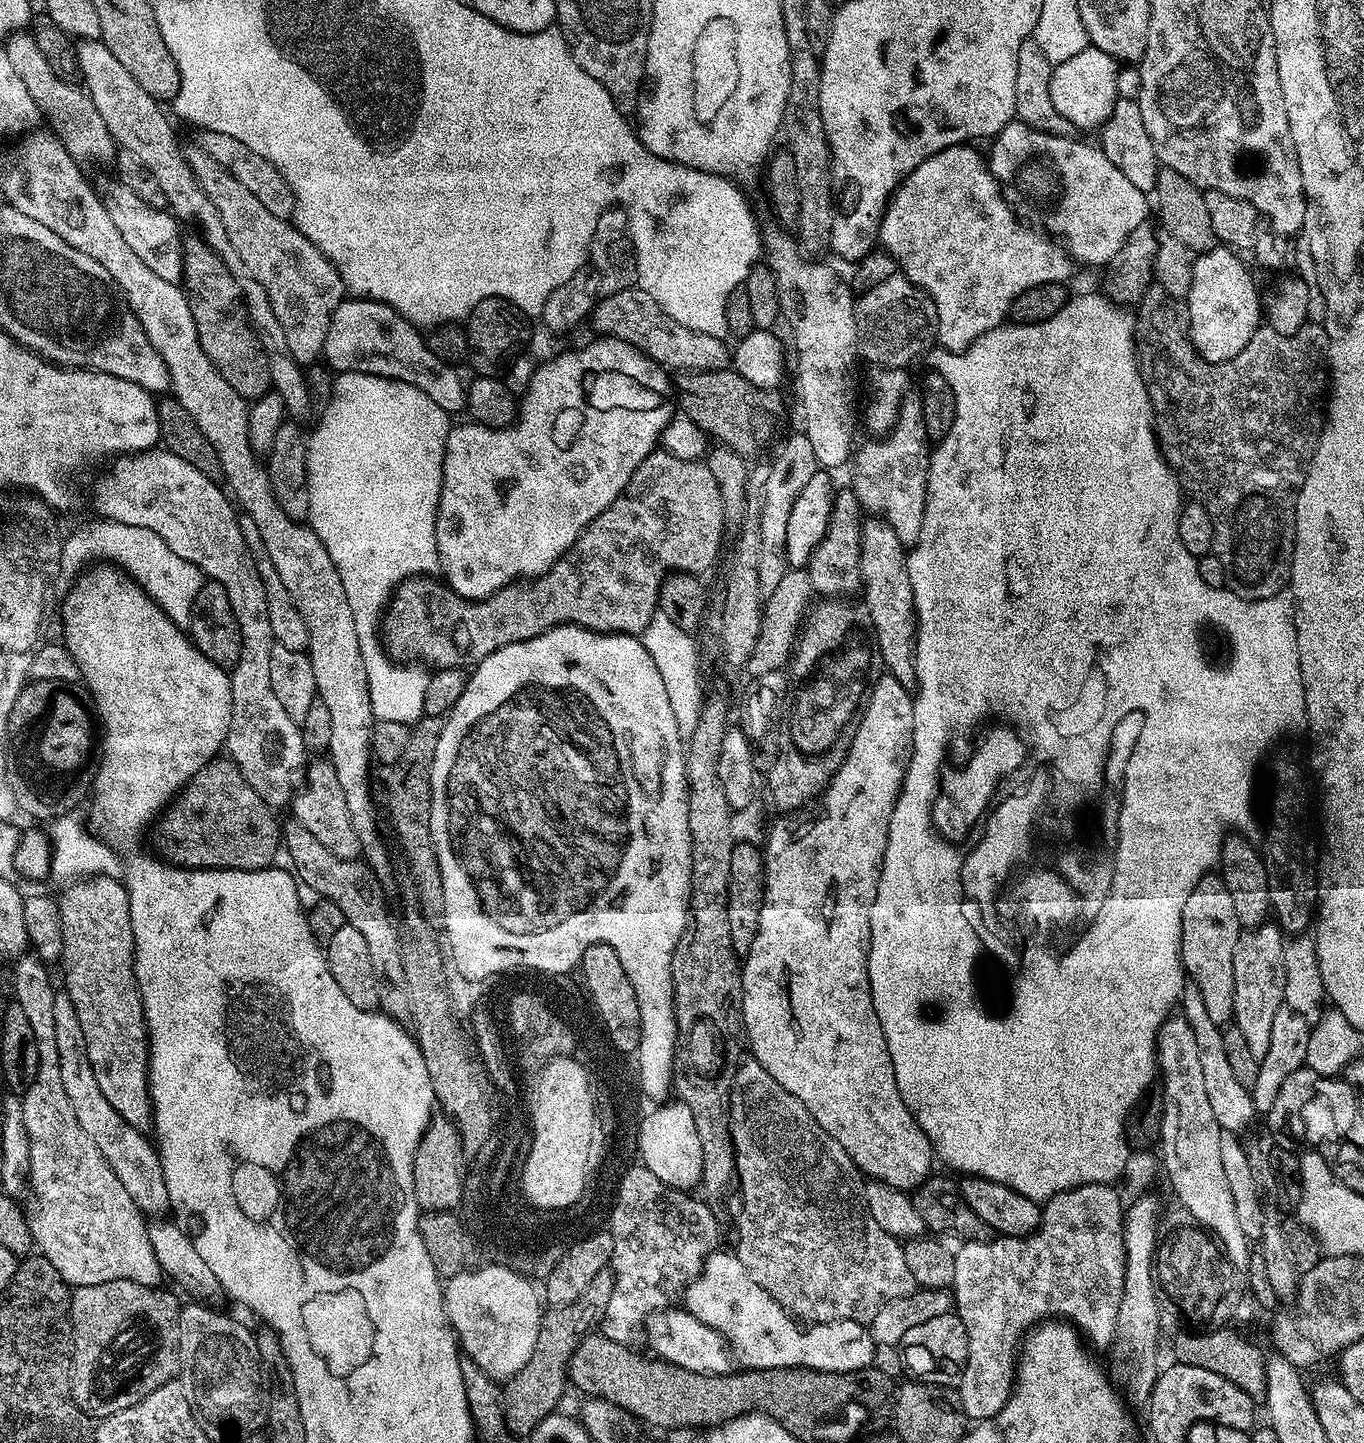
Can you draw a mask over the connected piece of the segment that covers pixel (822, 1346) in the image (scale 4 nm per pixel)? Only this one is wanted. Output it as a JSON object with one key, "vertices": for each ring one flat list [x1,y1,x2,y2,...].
{"vertices":[[717,1250,708,1255,708,1259,704,1262,704,1269,700,1275,685,1287,682,1293,683,1307,690,1313,694,1314,694,1318,698,1318,702,1322,706,1322,706,1326,710,1326,714,1330,718,1330,724,1335,724,1339,728,1341,735,1359,741,1360,744,1368,813,1368,814,1370,822,1370,823,1372,853,1372,859,1368,869,1367,873,1363,872,1360,878,1353,878,1345,872,1341,872,1333,861,1321,858,1320,835,1320,829,1324,808,1324,801,1326,796,1317,791,1312,787,1312,774,1298,770,1298,770,1294,766,1294,766,1290,762,1290,762,1286,758,1286,758,1282,754,1282,754,1278,750,1278,750,1270,746,1270,746,1266,742,1266,742,1262,731,1251]]}

